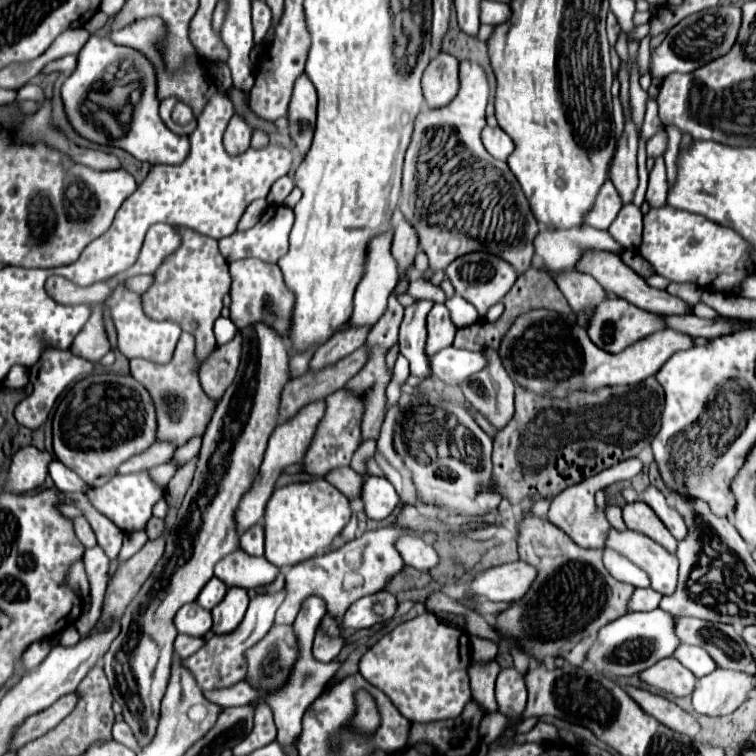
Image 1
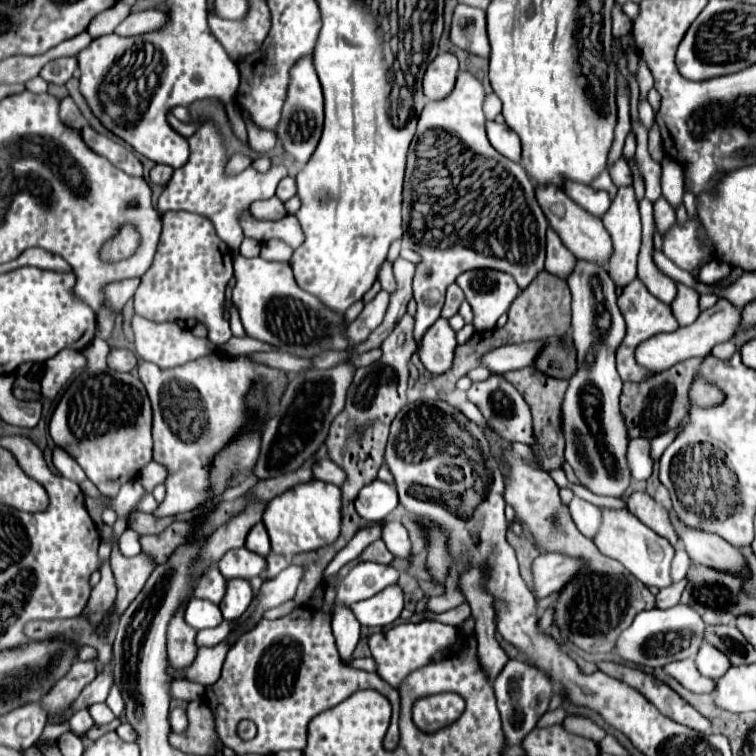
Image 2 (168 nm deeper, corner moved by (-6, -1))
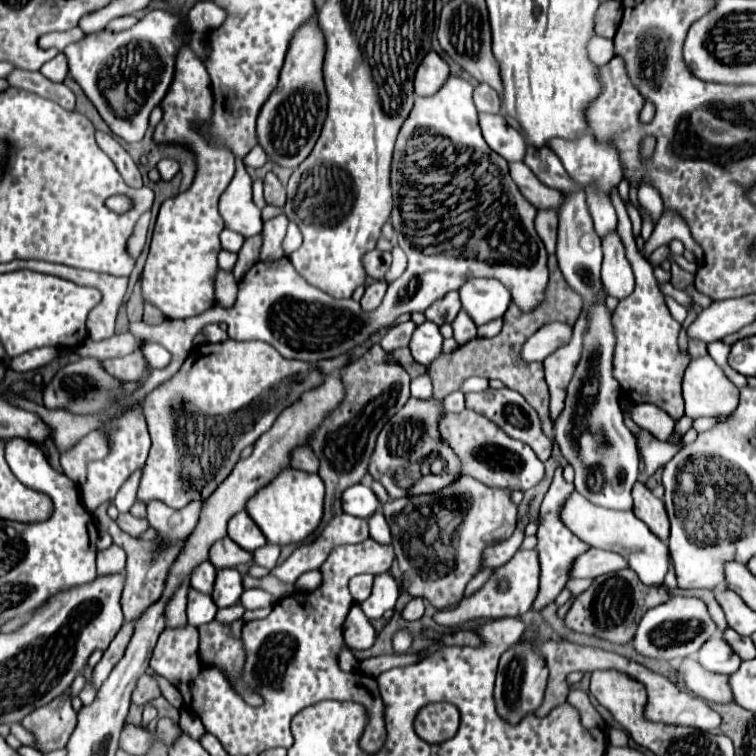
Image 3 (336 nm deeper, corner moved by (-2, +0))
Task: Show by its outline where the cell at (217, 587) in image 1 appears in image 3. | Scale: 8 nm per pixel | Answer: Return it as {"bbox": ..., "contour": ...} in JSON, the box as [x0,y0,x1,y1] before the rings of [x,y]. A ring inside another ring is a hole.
{"bbox":[190,561,216,593],"contour":[[[204,561],[200,563],[194,571],[192,571],[192,577],[190,577],[190,585],[202,593],[212,593],[212,587],[214,587],[214,579],[216,579],[216,569],[210,561]]]}

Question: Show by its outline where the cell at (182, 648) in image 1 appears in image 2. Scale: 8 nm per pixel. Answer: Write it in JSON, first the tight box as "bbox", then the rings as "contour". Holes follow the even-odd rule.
{"bbox":[196,620,230,646],"contour":[[[224,620],[224,624],[220,624],[218,628],[200,630],[198,636],[196,636],[196,646],[216,646],[216,644],[220,644],[228,634],[230,634],[230,622]]]}

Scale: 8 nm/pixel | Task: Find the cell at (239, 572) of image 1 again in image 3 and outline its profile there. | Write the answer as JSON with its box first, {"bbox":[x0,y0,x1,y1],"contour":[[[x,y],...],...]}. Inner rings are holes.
{"bbox":[210,537,250,569],"contour":[[[230,537],[220,539],[218,543],[214,543],[214,547],[210,547],[210,563],[216,569],[224,569],[224,567],[238,567],[240,563],[250,561],[250,553],[244,551],[242,547],[238,547]]]}

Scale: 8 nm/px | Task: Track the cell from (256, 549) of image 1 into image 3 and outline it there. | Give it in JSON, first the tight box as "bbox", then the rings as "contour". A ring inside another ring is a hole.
{"bbox":[228,511,266,553],"contour":[[[240,511],[238,515],[234,515],[234,519],[230,519],[228,537],[250,553],[256,551],[258,547],[266,545],[266,537],[262,535],[258,525],[250,519],[250,515],[246,511]]]}

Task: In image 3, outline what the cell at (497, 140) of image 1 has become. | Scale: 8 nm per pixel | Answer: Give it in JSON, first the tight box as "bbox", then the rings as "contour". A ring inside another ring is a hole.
{"bbox":[478,113,526,161],"contour":[[[478,113],[482,135],[492,151],[502,155],[506,161],[522,161],[526,153],[524,137],[508,125],[506,117],[502,113]]]}

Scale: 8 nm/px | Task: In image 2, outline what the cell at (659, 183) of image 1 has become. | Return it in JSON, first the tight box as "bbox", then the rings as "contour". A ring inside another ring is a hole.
{"bbox":[654,196,676,234],"contour":[[[664,196],[658,198],[656,204],[654,204],[654,220],[656,220],[656,226],[658,226],[660,234],[664,234],[676,222],[674,208],[668,204],[668,200]]]}

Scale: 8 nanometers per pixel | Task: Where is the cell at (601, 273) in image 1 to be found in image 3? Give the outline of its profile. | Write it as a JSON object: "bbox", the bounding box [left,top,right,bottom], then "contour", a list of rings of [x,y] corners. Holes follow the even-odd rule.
{"bbox":[510,163,562,209],"contour":[[[510,163],[510,175],[514,183],[518,183],[518,189],[522,195],[538,209],[558,209],[562,203],[562,193],[554,191],[552,187],[546,187],[540,183],[534,173],[524,163]]]}

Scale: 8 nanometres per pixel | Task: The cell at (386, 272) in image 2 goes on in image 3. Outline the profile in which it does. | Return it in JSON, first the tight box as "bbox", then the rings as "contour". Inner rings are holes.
{"bbox":[362,249,392,279],"contour":[[[378,249],[374,251],[368,251],[364,257],[362,257],[362,265],[366,269],[366,273],[372,277],[372,279],[384,279],[384,273],[388,271],[392,263],[392,255],[390,253],[382,253]]]}

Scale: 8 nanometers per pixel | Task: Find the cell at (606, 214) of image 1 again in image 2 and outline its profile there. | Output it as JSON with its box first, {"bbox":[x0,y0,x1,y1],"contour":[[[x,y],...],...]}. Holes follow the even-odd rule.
{"bbox":[564,182,612,218],"contour":[[[566,182],[564,192],[578,204],[582,206],[586,212],[590,212],[596,218],[604,218],[604,214],[608,212],[612,200],[610,194],[604,190],[594,190],[590,186],[582,186],[582,184],[574,184],[574,182]]]}

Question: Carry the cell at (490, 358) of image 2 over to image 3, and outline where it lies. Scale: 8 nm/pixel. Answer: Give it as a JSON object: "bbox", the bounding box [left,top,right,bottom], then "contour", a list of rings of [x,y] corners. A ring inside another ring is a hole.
{"bbox":[522,323,572,361],"contour":[[[546,323],[534,333],[522,347],[522,359],[526,361],[544,361],[556,349],[566,345],[572,339],[572,325],[568,323]]]}

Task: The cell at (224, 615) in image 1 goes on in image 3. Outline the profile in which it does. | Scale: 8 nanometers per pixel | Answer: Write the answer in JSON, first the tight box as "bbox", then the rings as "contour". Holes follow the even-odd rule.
{"bbox":[212,569,242,607],"contour":[[[236,569],[218,571],[218,579],[214,581],[212,599],[218,607],[230,607],[240,601],[242,595],[242,575]]]}

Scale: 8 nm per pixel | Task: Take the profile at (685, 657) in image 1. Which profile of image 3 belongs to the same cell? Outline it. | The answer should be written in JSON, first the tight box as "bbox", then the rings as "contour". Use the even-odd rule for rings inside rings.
{"bbox":[698,633,742,675],"contour":[[[720,633],[710,639],[710,643],[704,643],[702,651],[698,651],[698,661],[712,673],[724,673],[732,675],[738,671],[742,659],[732,651],[732,647],[722,639]]]}

